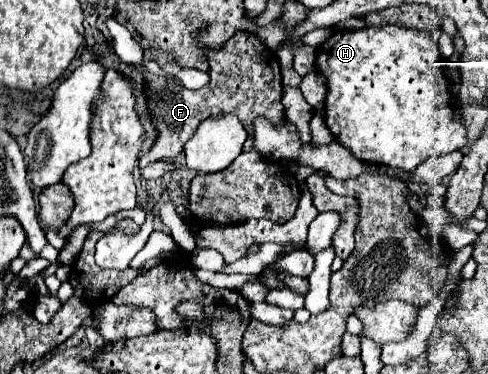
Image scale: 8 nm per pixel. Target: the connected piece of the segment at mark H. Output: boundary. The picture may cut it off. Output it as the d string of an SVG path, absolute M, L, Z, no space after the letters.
M380 25L380 27L364 27L364 29L342 29L342 31L334 31L318 49L316 49L316 69L320 69L320 73L324 75L326 79L326 125L328 129L332 131L334 139L348 147L356 159L360 161L368 161L368 163L380 163L380 165L390 165L390 167L400 167L400 169L406 169L406 171L414 171L420 163L424 163L426 159L430 157L436 157L436 155L444 155L448 151L456 151L456 149L462 149L466 143L468 143L468 137L466 137L466 127L464 127L464 121L456 117L454 113L454 95L450 89L438 89L438 87L446 87L444 83L450 83L448 79L444 79L444 71L442 71L442 65L440 63L442 57L438 53L438 47L436 47L436 37L428 31L420 31L420 29L408 29L408 27L394 27L394 25Z

